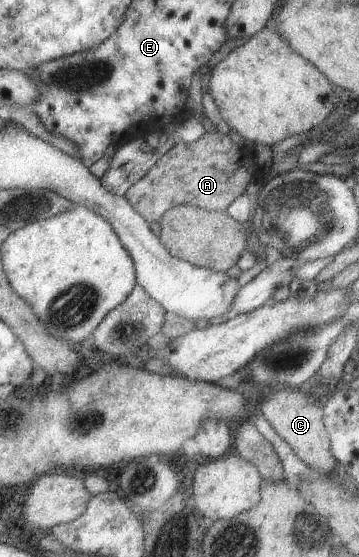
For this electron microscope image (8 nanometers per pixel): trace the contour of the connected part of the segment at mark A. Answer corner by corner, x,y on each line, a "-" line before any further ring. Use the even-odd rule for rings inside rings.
219,131
205,132
200,139
193,142
179,142
171,150
168,150
157,164
147,173
145,178
139,180
129,188
126,197
136,208
137,212
147,222
159,223
165,213
175,206
191,204
205,210
228,210
229,205
245,192
247,184
258,179
261,173
259,164
255,160
253,147
247,149
239,146
230,133

